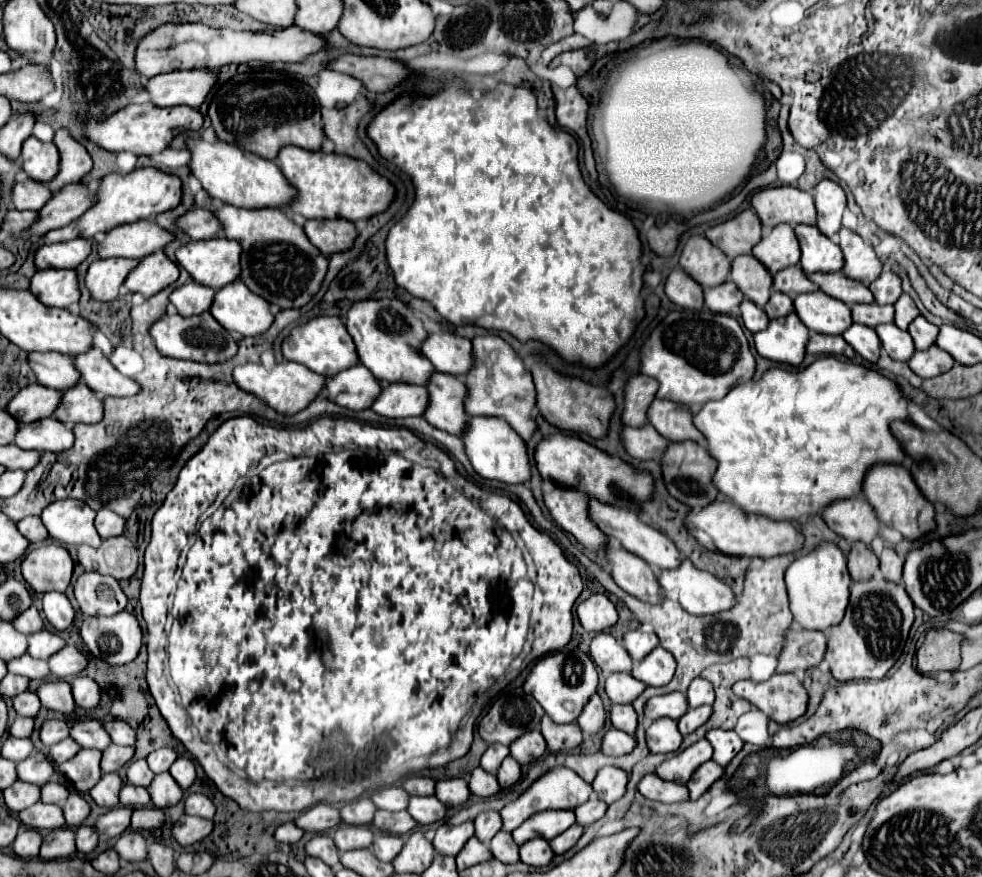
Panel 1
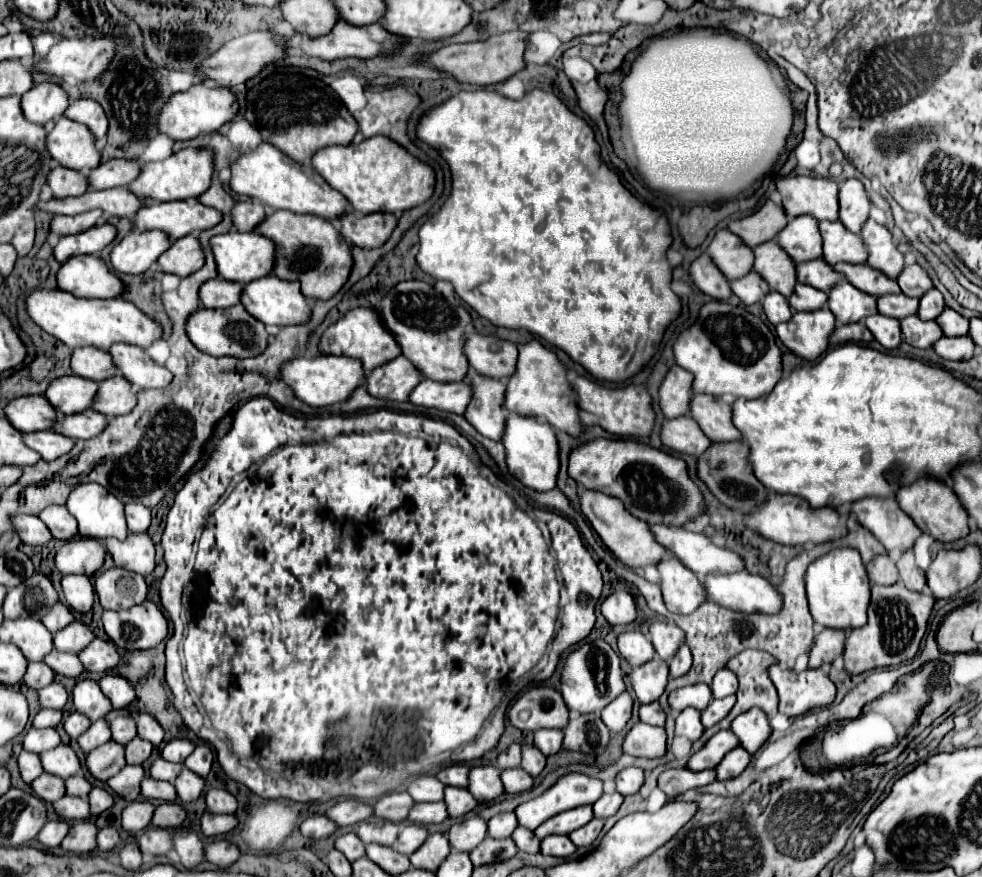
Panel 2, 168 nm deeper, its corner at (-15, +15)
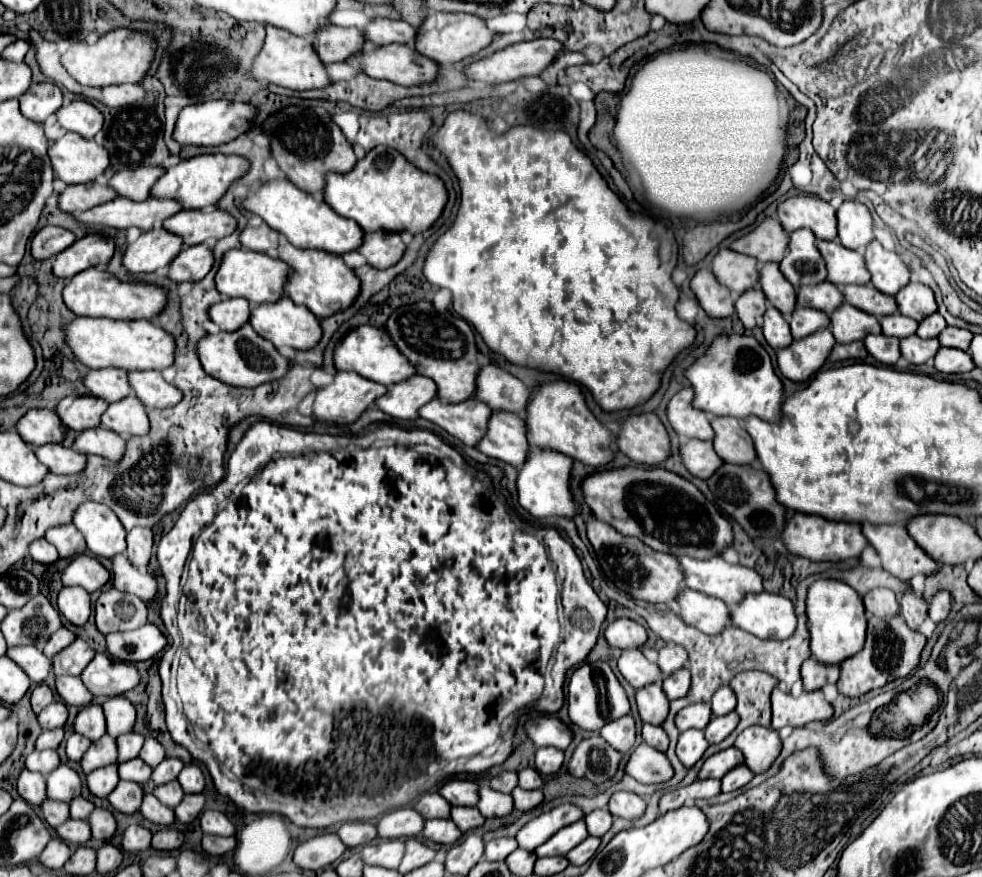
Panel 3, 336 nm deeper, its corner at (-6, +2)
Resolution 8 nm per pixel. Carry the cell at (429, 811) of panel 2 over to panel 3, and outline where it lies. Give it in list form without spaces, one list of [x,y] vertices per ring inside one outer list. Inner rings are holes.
[[[427,819],[423,825],[421,835],[429,841],[435,843],[445,843],[451,845],[455,843],[463,833],[459,829],[455,829],[455,823],[451,819]]]

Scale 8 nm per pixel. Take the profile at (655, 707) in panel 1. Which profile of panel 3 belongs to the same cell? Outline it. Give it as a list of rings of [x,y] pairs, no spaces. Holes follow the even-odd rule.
[[[695,703],[695,705],[683,707],[675,715],[675,725],[679,731],[687,731],[691,727],[693,729],[705,729],[709,719],[711,719],[711,705],[709,703]]]

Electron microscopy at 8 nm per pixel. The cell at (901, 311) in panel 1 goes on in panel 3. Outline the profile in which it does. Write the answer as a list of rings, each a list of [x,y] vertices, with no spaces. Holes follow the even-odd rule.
[[[933,313],[933,315],[927,315],[921,323],[919,323],[919,329],[917,329],[917,335],[923,337],[923,339],[929,339],[929,337],[937,337],[939,331],[943,331],[947,327],[945,319],[939,315],[939,313]]]

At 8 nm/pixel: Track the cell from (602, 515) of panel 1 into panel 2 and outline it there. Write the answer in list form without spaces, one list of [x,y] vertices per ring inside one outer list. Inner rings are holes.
[[[650,526],[656,540],[668,548],[686,568],[694,570],[700,578],[704,574],[734,574],[744,570],[744,558],[736,552],[716,546],[708,536],[690,532],[686,528],[672,526]]]

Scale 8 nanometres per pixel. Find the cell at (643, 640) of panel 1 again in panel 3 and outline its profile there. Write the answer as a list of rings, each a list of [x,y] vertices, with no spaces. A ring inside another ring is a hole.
[[[665,645],[665,647],[659,649],[657,665],[665,675],[671,675],[675,669],[681,669],[685,663],[687,663],[687,651],[683,647]]]

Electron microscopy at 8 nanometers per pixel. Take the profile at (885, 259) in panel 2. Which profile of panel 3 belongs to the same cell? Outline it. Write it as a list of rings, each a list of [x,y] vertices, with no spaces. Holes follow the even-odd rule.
[[[873,239],[865,249],[865,265],[871,273],[871,283],[885,295],[895,295],[909,283],[907,265],[897,257],[897,253],[883,249],[877,239]]]

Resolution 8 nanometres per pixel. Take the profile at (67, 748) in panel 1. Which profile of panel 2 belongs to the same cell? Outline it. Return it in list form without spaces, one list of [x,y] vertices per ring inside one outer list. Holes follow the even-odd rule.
[[[98,720],[98,722],[92,722],[92,726],[78,738],[78,744],[84,750],[84,754],[88,754],[108,740],[112,740],[110,724],[106,720]]]

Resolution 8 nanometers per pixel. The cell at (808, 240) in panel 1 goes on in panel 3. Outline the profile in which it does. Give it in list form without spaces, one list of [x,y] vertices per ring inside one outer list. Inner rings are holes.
[[[817,241],[817,249],[823,255],[827,267],[827,281],[841,287],[843,283],[869,283],[869,271],[863,255],[843,247],[837,241]]]

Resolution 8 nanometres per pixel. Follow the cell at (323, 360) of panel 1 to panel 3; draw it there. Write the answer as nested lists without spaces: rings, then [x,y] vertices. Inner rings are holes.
[[[361,325],[353,331],[349,331],[337,345],[333,351],[333,363],[337,371],[355,371],[359,375],[363,375],[365,379],[371,379],[375,383],[381,383],[385,387],[395,385],[411,375],[415,375],[415,369],[411,367],[411,363],[399,353],[399,349],[393,345],[391,337],[387,335],[385,329],[377,329],[371,325]]]

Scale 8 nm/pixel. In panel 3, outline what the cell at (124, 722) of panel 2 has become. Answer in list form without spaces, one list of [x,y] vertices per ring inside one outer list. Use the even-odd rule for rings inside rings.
[[[125,733],[123,737],[117,737],[117,763],[125,763],[129,759],[135,759],[141,745],[143,745],[143,735],[139,733]]]

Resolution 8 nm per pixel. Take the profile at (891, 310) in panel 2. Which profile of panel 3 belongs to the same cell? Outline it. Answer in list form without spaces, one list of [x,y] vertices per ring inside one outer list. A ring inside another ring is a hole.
[[[893,313],[893,315],[885,315],[881,317],[881,329],[885,335],[891,337],[909,337],[917,331],[917,321],[911,317],[903,317],[901,313]]]

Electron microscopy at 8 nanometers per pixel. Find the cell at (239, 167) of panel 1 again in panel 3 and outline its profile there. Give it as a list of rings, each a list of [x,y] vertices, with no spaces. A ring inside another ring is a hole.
[[[271,179],[259,185],[257,189],[251,189],[241,201],[241,205],[247,211],[259,215],[269,227],[283,233],[289,243],[301,249],[323,249],[327,253],[343,255],[347,251],[357,249],[363,243],[363,229],[355,221],[339,217],[339,213],[335,213],[323,201],[323,197],[301,191],[285,179]]]

